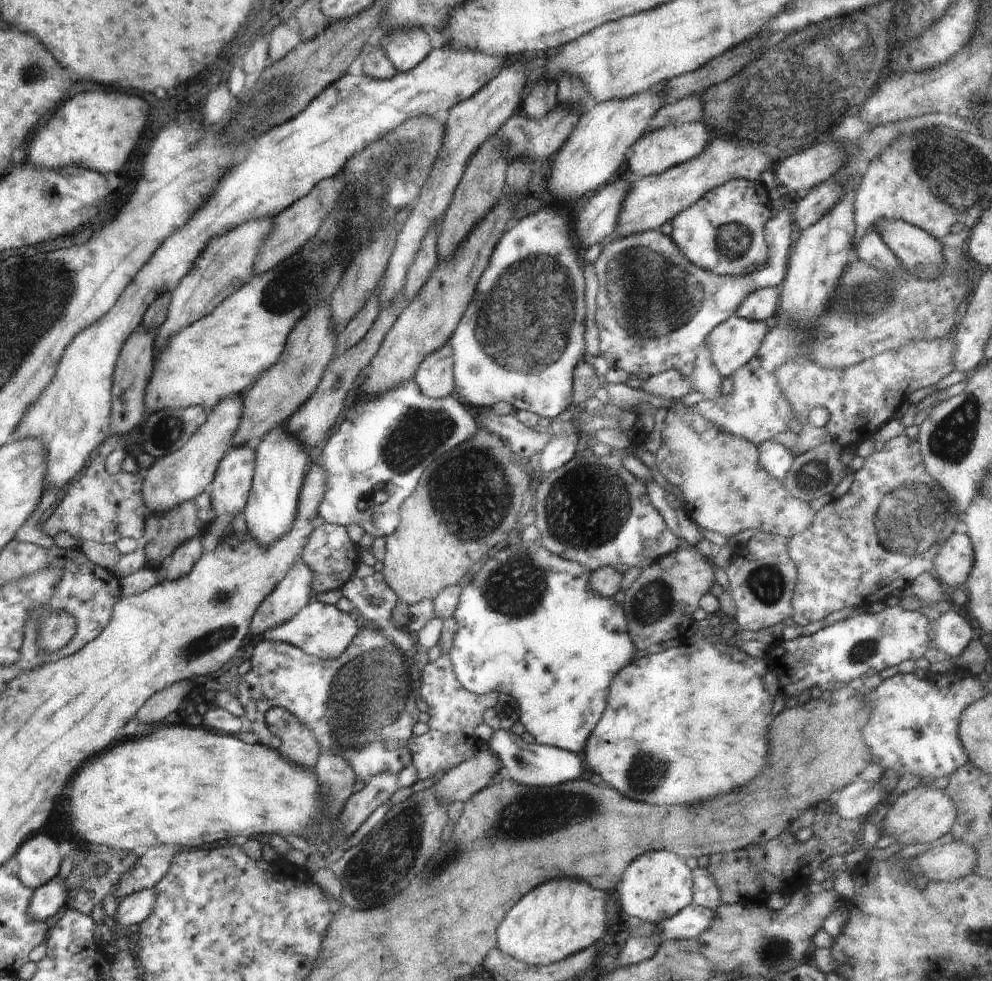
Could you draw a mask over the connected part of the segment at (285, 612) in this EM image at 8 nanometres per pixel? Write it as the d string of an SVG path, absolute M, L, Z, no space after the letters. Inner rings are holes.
M300 559L262 601L252 617L249 635L256 637L290 620L310 602L313 572Z

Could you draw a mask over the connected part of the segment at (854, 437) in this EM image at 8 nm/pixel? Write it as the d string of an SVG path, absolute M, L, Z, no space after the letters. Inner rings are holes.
M948 336L935 341L912 340L899 351L884 351L844 370L824 369L819 367L817 363L810 362L805 358L805 355L786 361L776 369L775 377L789 405L792 405L795 413L799 416L798 422L803 430L801 434L797 434L800 437L798 452L791 451L792 454L797 456L804 451L816 448L822 443L832 443L840 450L856 448L864 440L872 438L884 424L896 418L899 406L909 398L912 392L936 385L937 382L940 382L942 378L948 376L954 370L954 351L955 340L952 336ZM814 408L826 408L828 410L830 417L824 426L815 427L808 422L808 414Z

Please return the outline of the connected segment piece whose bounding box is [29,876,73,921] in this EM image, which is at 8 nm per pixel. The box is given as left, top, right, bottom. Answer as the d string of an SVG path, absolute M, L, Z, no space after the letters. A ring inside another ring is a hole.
M56 876L46 885L35 889L29 913L37 921L46 921L50 916L54 916L62 906L68 904L72 894L73 892L66 887L66 883Z

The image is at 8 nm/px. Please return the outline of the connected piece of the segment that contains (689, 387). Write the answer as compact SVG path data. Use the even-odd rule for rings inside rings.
M665 370L662 374L645 376L646 382L640 388L654 396L670 398L670 400L678 401L684 398L686 394L693 391L693 380L685 377L678 370Z

